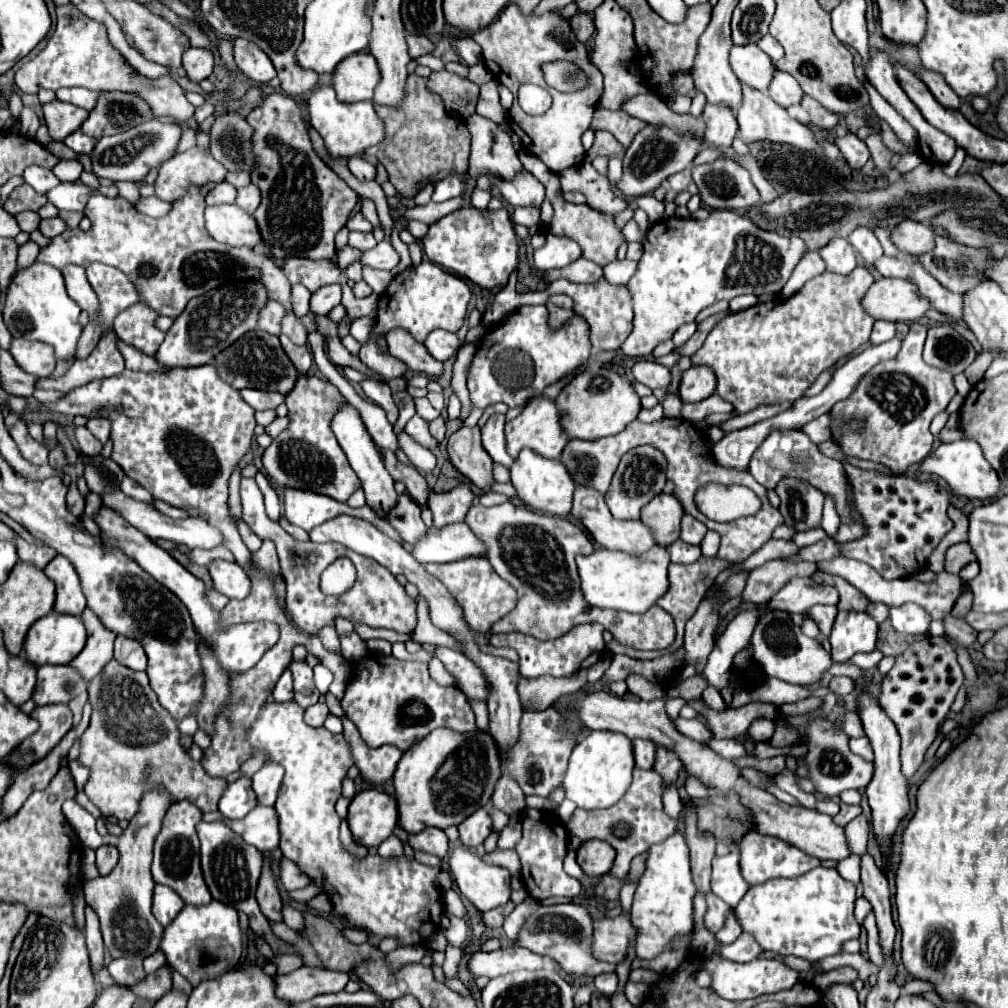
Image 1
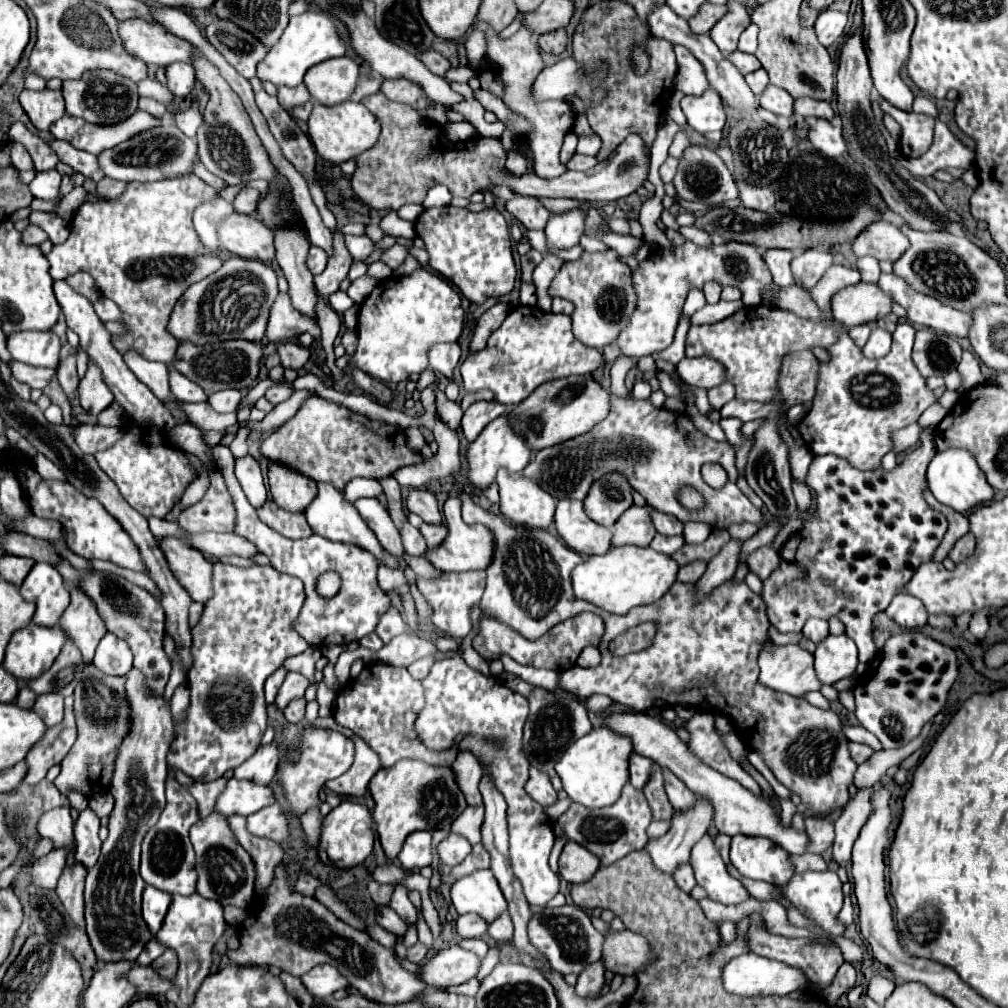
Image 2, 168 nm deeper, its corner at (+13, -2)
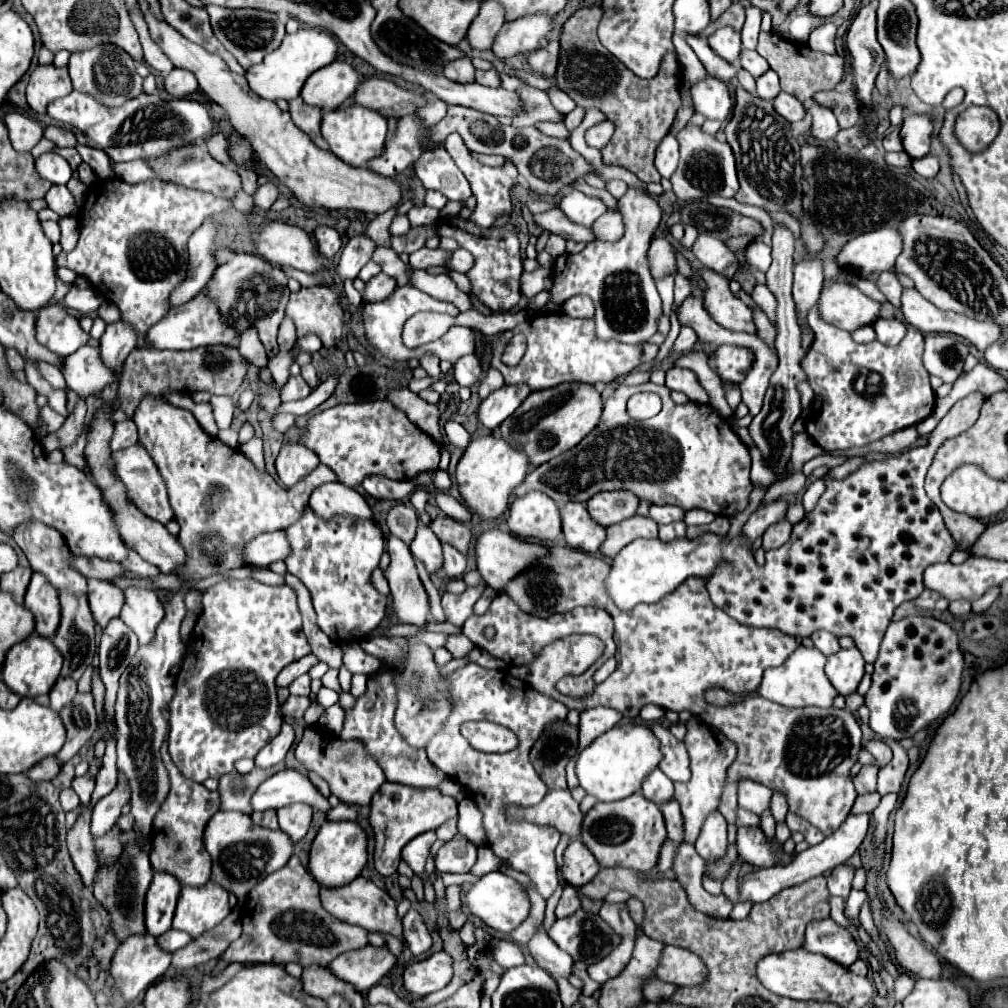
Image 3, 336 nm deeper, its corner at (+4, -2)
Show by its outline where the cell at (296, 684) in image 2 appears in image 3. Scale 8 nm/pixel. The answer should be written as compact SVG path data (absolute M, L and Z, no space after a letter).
M303 674L297 680L293 680L289 690L291 690L291 694L297 694L297 696L309 696L311 694L311 678L309 678L309 674Z

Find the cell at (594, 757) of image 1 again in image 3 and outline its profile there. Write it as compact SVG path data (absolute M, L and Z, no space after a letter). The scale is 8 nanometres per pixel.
M621 724L601 734L581 752L577 760L577 778L579 786L587 794L595 796L601 802L613 802L639 792L641 782L651 774L651 770L659 766L659 762L661 750L659 740L653 736L653 732L647 726Z

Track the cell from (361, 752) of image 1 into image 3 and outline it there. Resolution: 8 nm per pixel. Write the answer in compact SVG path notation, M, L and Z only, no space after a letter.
M305 730L303 740L295 748L295 758L305 766L305 770L317 772L331 788L331 794L335 794L345 804L357 804L357 806L369 806L373 794L379 790L379 786L385 782L383 770L371 758L363 744L357 740L341 740L341 738L329 738L323 732L317 730Z

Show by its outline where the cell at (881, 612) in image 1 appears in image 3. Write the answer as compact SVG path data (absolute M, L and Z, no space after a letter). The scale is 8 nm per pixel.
M979 392L959 400L931 432L925 446L913 446L895 454L893 458L869 462L841 482L827 482L825 494L817 500L815 508L793 526L791 538L781 548L767 552L763 568L757 566L751 544L743 534L731 540L727 536L719 538L719 534L703 534L703 538L693 540L677 538L675 542L637 538L635 542L627 544L611 564L613 568L605 582L609 596L621 610L631 610L641 602L659 602L665 594L679 588L687 578L695 576L707 582L707 590L715 606L725 610L737 622L747 626L779 628L785 634L801 638L811 636L815 630L827 630L835 636L851 636L865 662L875 662L895 608L905 600L917 598L925 590L923 570L933 562L949 560L951 552L957 548L957 542L943 524L939 508L927 498L923 482L937 448L977 422L983 400L985 396Z

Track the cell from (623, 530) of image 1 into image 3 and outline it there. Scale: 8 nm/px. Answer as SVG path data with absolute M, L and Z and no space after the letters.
M569 502L561 508L563 536L567 546L583 552L597 552L599 544L605 540L605 528L591 520L585 504Z

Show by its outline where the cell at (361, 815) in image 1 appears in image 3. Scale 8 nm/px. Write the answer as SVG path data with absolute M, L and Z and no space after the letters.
M325 822L309 852L307 872L315 876L319 886L345 886L355 880L367 864L367 834L357 822Z

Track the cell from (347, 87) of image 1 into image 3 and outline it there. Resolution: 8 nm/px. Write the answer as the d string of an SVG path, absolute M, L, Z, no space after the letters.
M335 60L331 66L323 66L311 74L311 78L307 78L301 90L301 98L321 110L333 110L339 108L349 96L353 96L357 86L359 78L355 68Z

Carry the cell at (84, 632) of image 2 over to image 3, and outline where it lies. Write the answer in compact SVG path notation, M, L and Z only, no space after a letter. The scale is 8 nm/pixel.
M89 580L89 606L95 622L105 626L123 606L123 590L105 580Z

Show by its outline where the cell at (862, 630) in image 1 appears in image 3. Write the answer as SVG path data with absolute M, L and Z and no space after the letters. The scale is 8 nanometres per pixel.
M857 648L839 650L837 654L827 658L825 674L827 674L829 682L837 688L837 692L841 696L847 696L857 690L863 674L865 674L863 666L865 666L865 660Z

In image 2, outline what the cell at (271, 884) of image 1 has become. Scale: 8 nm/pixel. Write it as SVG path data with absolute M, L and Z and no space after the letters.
M230 816L228 818L228 826L234 832L234 836L238 838L238 842L242 844L242 848L250 854L254 866L256 866L256 892L264 890L266 886L272 884L274 878L274 870L276 866L282 862L282 848L278 842L274 840L266 840L266 838L254 838L246 832L246 818L242 816Z

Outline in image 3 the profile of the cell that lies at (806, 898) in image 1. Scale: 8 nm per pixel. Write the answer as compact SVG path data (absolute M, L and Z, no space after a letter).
M839 864L837 868L831 870L831 876L827 880L827 888L833 896L841 896L843 900L851 892L851 882L855 876L855 866L853 864Z

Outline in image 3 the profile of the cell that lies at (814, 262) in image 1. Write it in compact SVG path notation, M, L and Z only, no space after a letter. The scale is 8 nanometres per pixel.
M753 240L747 248L745 248L745 256L751 268L760 270L764 273L769 269L771 264L771 248L765 246L761 240Z

